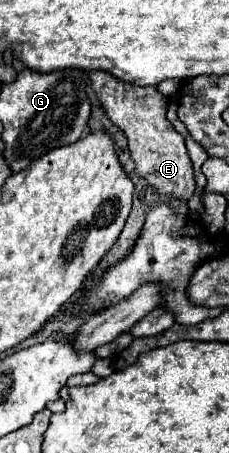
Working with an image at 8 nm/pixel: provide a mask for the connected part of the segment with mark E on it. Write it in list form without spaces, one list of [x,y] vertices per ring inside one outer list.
[[[91,72],[89,78],[101,108],[129,140],[129,154],[135,162],[135,174],[145,178],[159,196],[187,204],[197,190],[197,180],[183,136],[165,118],[167,98],[159,94],[155,86],[131,86],[105,72]]]

